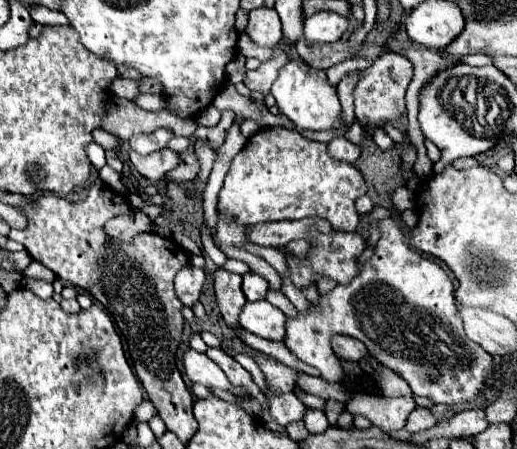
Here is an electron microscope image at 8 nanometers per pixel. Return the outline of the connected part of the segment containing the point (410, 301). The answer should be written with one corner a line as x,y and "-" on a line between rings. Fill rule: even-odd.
378,220
378,230
380,240
374,248
372,258
362,266
360,274
350,284
336,286
330,294
318,296
318,302
310,302
306,310
298,310
298,316
290,316
286,320
284,344
302,362
316,367
321,372
321,377
335,383
340,382
344,372
330,342
332,336
344,334
364,342
368,352
380,364
388,366
408,382
414,396
426,396
434,404
446,406
476,402
486,382
486,376
492,372
492,356
484,352
482,346
476,346
476,342
468,340
468,336
464,334
460,316
456,312
454,284
448,278
448,272
436,260
426,258
412,248
410,236
400,220

